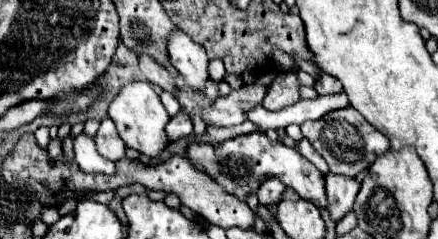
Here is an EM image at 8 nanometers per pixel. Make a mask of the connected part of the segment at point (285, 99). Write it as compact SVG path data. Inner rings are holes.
M289 71L289 73L281 73L273 81L261 105L267 107L269 111L281 111L283 107L289 107L291 103L297 101L299 101L299 79L295 71Z

